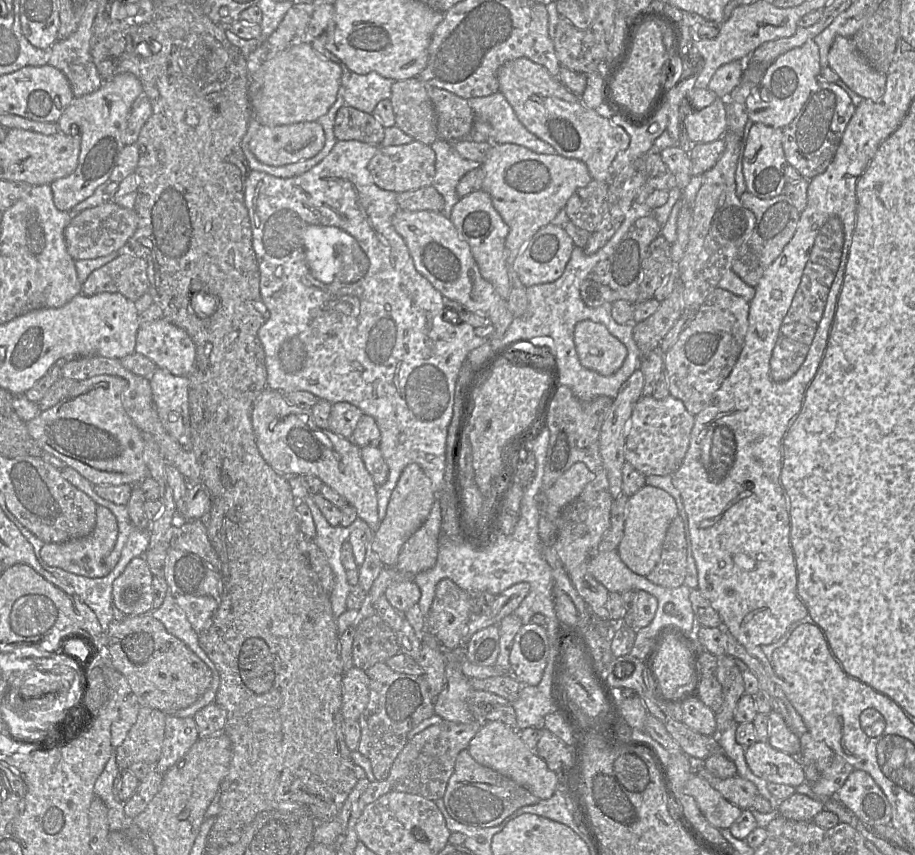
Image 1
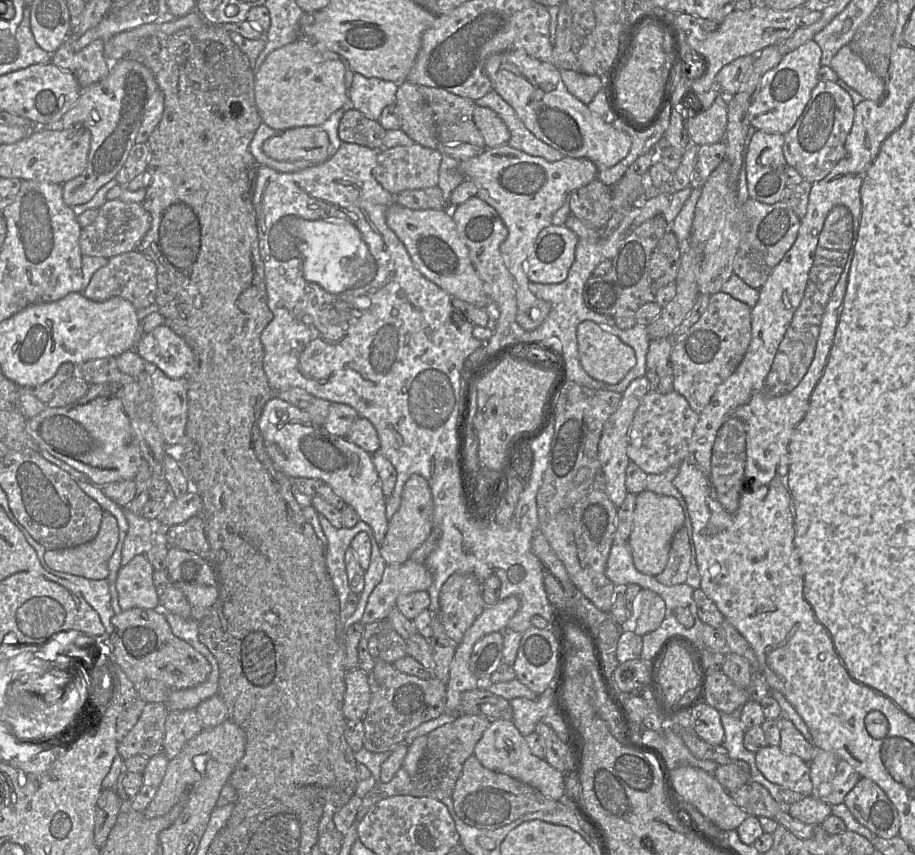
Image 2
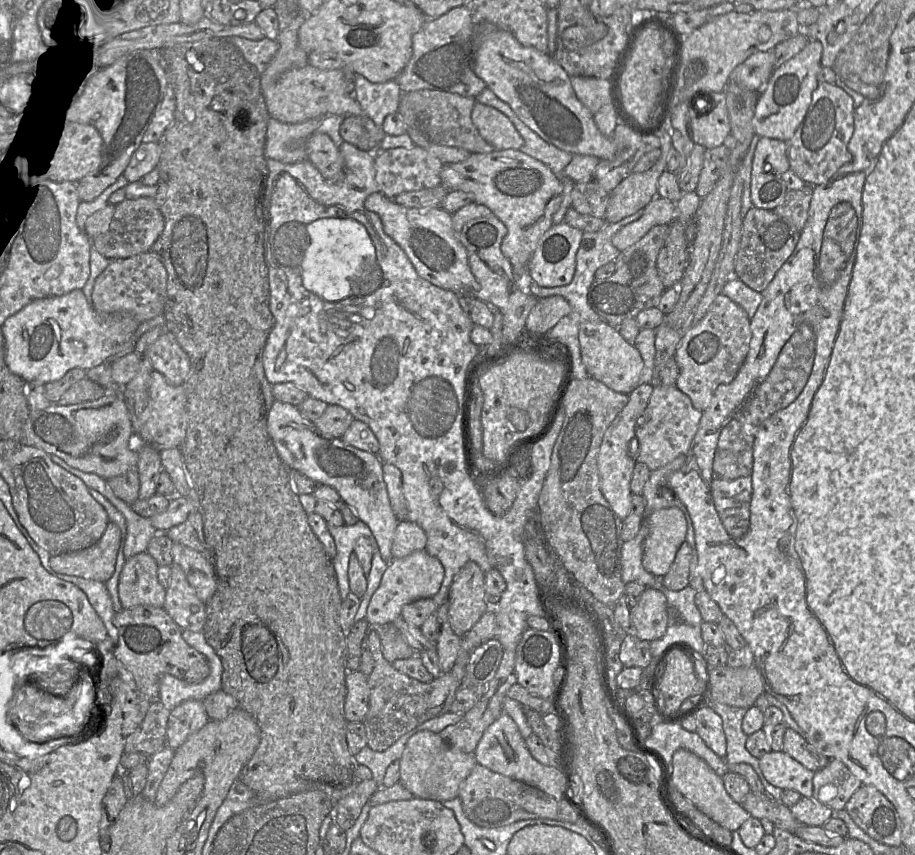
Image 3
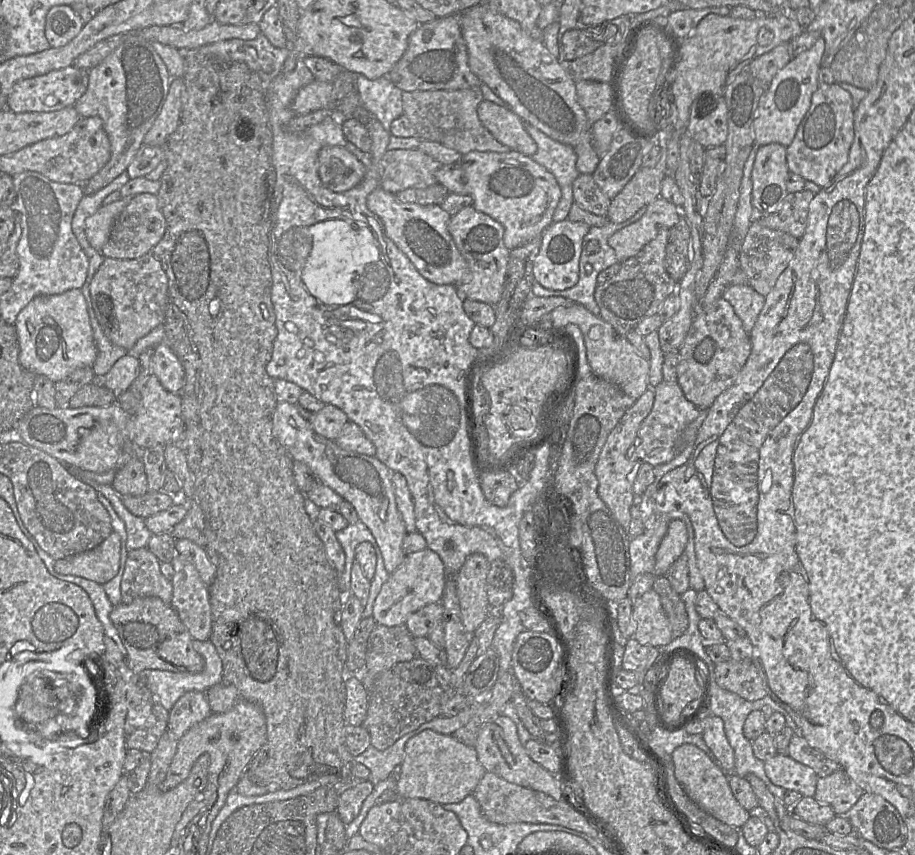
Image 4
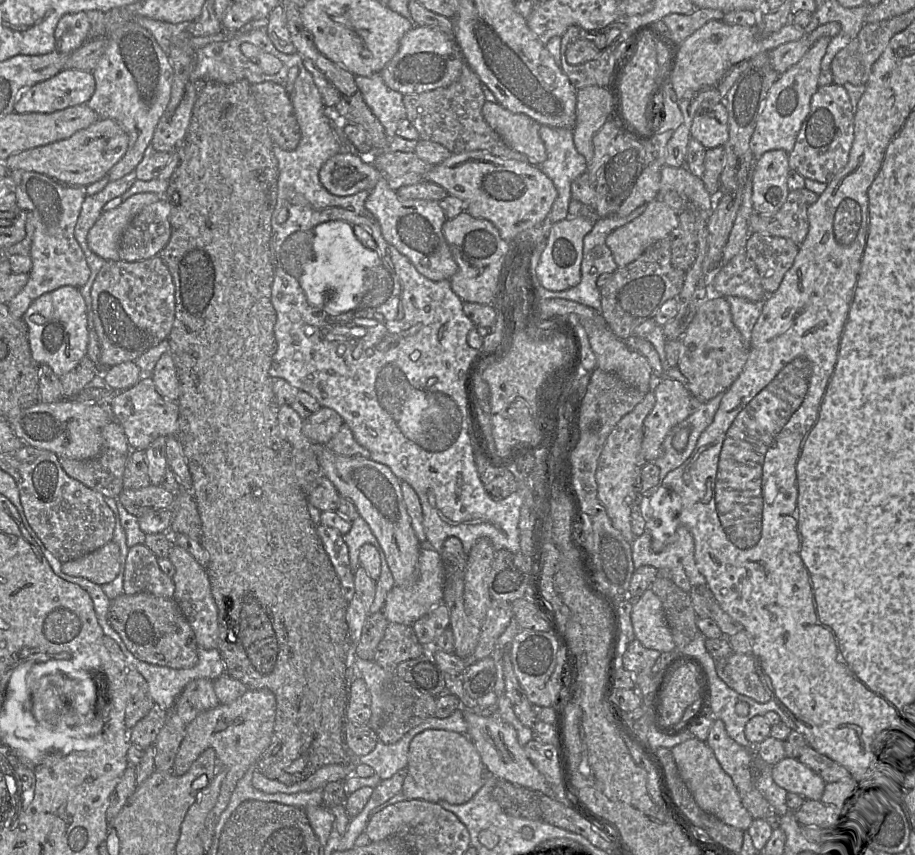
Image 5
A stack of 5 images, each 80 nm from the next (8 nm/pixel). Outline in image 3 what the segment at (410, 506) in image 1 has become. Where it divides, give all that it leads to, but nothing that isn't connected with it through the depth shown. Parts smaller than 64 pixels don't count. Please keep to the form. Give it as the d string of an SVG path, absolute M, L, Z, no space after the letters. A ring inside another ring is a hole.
M409 520L399 521L391 547L392 558L403 558L415 551L425 550L426 544L426 533L418 524Z

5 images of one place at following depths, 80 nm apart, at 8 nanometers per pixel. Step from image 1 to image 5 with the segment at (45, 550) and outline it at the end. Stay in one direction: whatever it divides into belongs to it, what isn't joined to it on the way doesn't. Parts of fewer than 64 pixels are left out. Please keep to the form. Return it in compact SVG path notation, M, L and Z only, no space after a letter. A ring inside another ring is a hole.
M110 541L85 556L63 562L61 569L65 574L86 578L100 586L108 584L118 576L120 548Z

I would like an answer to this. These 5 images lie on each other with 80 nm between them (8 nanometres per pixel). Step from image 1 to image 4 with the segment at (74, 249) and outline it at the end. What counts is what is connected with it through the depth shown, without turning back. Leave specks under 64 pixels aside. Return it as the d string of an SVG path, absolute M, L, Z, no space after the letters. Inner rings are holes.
M140 193L133 196L128 205L116 218L109 238L101 253L104 258L135 259L151 252L162 239L166 230L166 220L158 204L157 195Z

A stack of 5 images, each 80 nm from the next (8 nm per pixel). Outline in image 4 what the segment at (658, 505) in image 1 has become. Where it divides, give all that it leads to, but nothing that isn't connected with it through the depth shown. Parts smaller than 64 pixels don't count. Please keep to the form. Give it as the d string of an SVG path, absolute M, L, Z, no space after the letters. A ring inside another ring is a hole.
M680 519L671 520L655 555L654 576L667 574L672 564L684 553L687 540L685 523Z

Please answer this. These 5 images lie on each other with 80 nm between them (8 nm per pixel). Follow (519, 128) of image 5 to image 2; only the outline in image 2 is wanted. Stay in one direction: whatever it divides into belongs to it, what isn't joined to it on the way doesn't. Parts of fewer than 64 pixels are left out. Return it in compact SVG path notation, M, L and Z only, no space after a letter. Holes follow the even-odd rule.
M475 105L473 119L487 148L507 145L510 132L499 115L490 108Z

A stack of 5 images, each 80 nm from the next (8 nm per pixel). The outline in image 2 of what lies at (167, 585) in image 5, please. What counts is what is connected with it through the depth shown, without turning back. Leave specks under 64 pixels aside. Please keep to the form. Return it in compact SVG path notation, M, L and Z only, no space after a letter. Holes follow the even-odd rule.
M145 554L122 566L116 579L119 604L123 611L133 608L160 610L153 574L154 568Z

